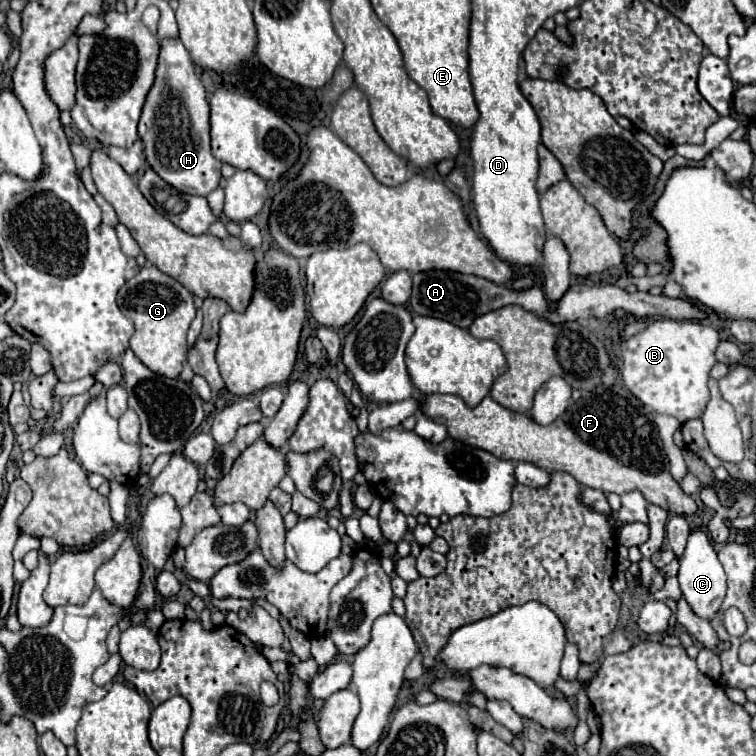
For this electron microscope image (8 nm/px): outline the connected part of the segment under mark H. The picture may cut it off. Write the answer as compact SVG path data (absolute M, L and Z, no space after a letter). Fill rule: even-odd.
M164 40L156 82L146 98L138 134L144 140L148 164L154 172L184 194L206 196L220 182L220 160L210 150L210 106L202 82L194 74L194 64L180 40Z

